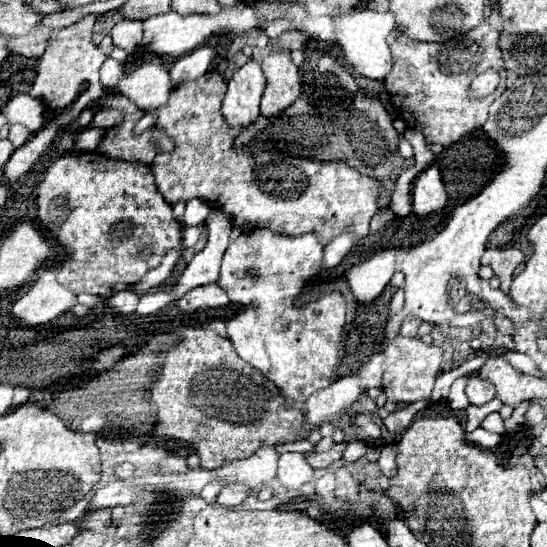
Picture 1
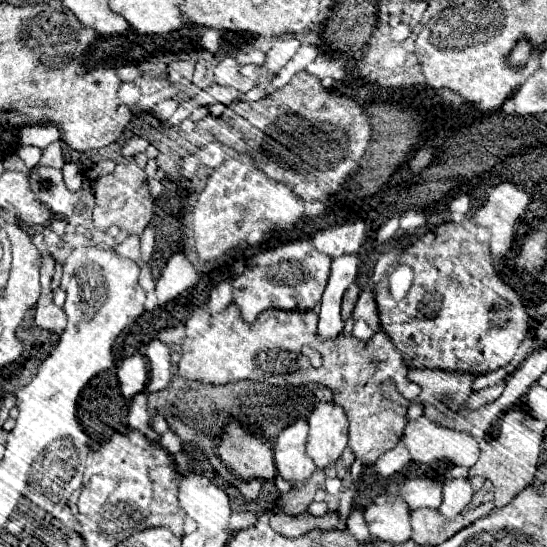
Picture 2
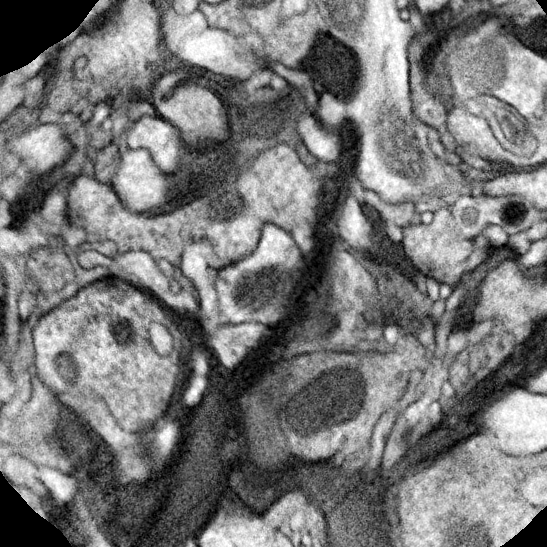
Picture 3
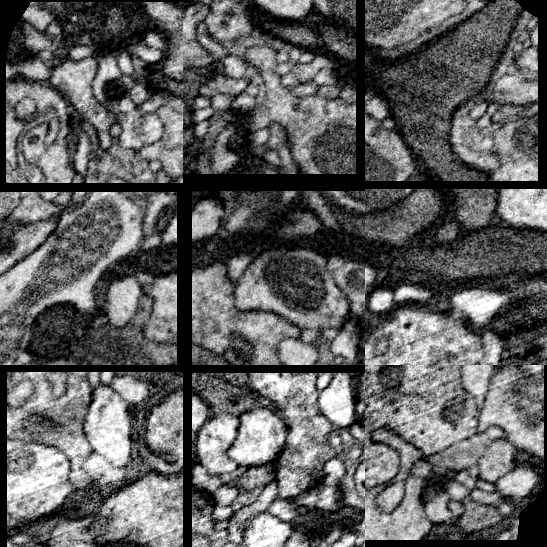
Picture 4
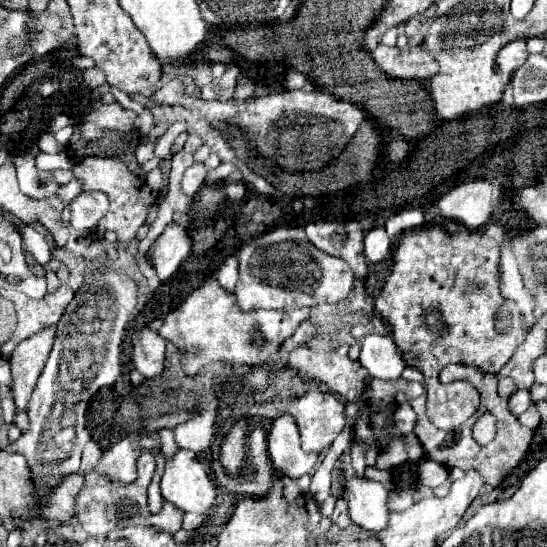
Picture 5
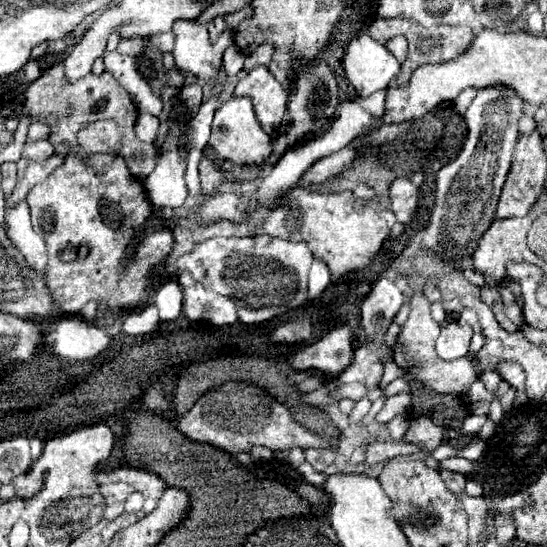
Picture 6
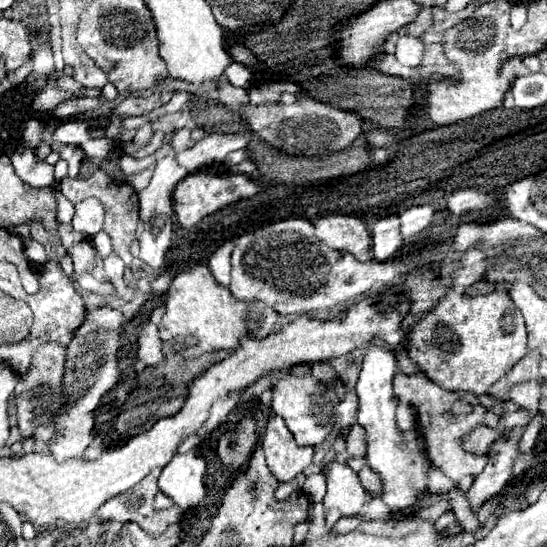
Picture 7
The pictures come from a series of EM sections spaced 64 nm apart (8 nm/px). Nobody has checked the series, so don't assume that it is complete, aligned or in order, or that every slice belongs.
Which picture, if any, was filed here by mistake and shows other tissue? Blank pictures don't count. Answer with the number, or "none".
none

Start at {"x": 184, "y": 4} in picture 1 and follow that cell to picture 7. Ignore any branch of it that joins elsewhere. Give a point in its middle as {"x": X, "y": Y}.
{"x": 345, "y": 492}

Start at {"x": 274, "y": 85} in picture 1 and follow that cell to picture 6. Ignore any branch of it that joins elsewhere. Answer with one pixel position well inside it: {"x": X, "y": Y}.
{"x": 269, "y": 101}

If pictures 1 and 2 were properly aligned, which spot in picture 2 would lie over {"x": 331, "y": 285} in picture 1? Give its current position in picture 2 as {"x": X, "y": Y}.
{"x": 215, "y": 273}

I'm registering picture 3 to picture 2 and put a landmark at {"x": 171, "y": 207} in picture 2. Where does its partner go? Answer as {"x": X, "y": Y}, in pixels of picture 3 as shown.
{"x": 394, "y": 271}

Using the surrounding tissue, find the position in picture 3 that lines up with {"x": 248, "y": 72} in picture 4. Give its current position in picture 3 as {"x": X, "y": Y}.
{"x": 449, "y": 348}

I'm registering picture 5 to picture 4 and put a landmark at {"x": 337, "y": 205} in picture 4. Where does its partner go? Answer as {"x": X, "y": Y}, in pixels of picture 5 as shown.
{"x": 287, "y": 180}

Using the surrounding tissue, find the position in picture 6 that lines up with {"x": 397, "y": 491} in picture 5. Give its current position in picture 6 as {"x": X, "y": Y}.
{"x": 157, "y": 52}

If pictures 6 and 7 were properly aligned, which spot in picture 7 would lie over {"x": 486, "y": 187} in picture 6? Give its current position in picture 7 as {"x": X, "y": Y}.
{"x": 75, "y": 366}

